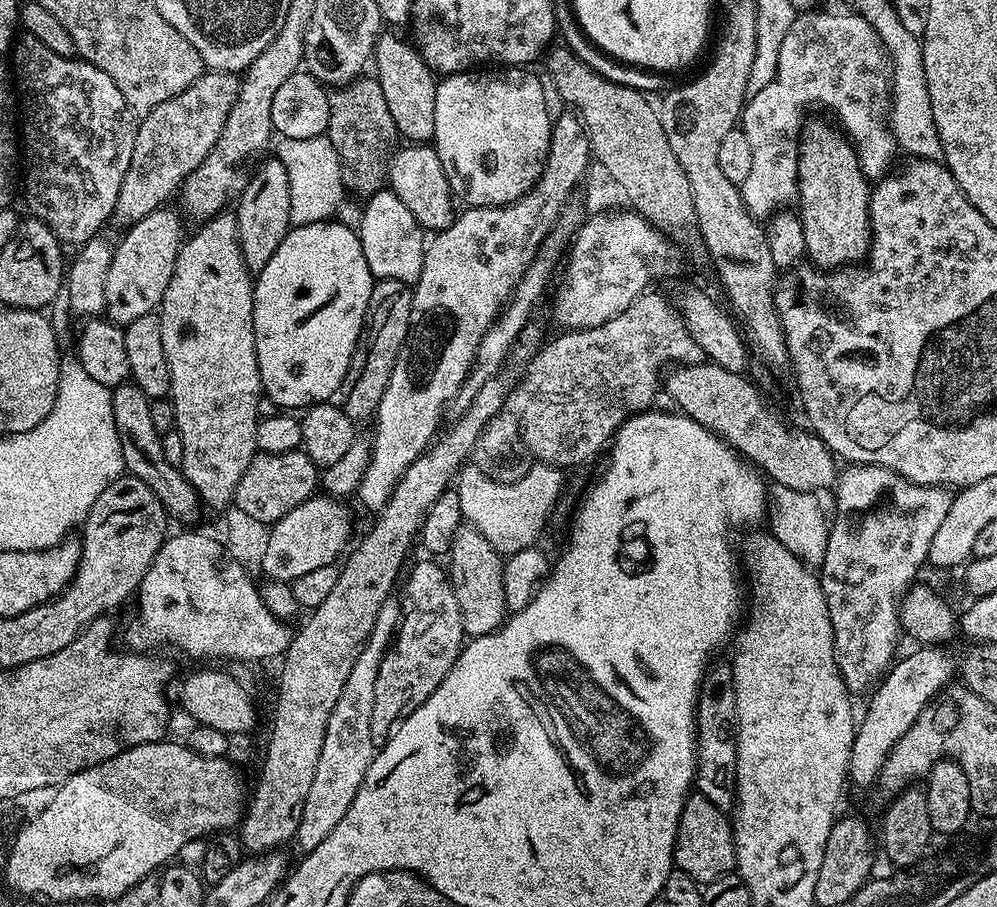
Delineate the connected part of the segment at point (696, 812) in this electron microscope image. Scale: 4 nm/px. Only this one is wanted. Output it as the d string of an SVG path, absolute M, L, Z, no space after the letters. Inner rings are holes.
M699 794L687 797L676 831L676 849L672 855L675 867L694 878L701 886L708 885L719 876L729 875L736 866L736 847L732 841L732 822L729 813L724 812L710 798Z

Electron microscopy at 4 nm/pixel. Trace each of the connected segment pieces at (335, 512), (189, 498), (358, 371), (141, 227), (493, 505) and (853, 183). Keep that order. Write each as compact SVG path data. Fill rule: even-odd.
M316 494L271 525L268 547L260 561L260 567L264 572L263 575L267 579L291 583L293 580L302 577L303 574L308 574L311 570L318 570L321 566L335 563L339 559L337 557L340 554L342 556L351 543L351 540L344 536L344 520L354 520L354 518L351 509L346 508L343 504L345 504L343 501L335 497Z
M130 382L117 385L111 393L115 428L118 430L119 444L122 446L125 471L150 486L173 521L194 521L202 511L200 497L179 467L166 462L162 454L161 433L151 421L149 397Z
M376 280L372 285L372 297L368 303L368 318L364 325L360 343L356 345L356 352L348 367L348 373L342 385L344 413L354 422L361 422L375 417L378 406L382 402L382 394L386 394L386 386L390 382L390 374L396 365L398 354L408 337L410 330L410 314L412 313L412 288L402 282L393 280Z
M161 206L146 214L146 218L142 218L137 224L131 225L125 231L128 233L120 241L115 241L110 270L106 270L106 306L104 307L107 319L112 323L126 326L134 322L134 318L142 318L142 314L150 314L159 309L166 294L166 286L170 286L170 278L174 274L178 250L182 243L180 220L182 221L181 213L175 207Z
M533 464L531 468L529 468L527 474L525 474L522 478L518 478L517 480L509 480L507 482L502 480L495 480L494 478L490 478L483 470L475 466L465 466L460 469L458 475L454 480L454 491L458 494L458 502L462 502L462 512L464 514L464 519L467 521L471 527L476 528L478 530L478 534L482 534L482 538L486 538L486 542L490 542L490 546L494 546L494 550L498 550L500 555L507 558L509 556L513 556L514 554L518 554L518 550L526 550L527 548L533 547L537 543L536 540L540 535L544 532L544 527L548 524L548 515L552 512L552 507L556 504L556 499L560 496L560 490L564 486L564 476L565 473L561 471L559 468L552 467L551 464Z
M809 121L800 129L796 192L807 259L817 268L839 270L863 261L871 247L870 184L852 141L830 126Z

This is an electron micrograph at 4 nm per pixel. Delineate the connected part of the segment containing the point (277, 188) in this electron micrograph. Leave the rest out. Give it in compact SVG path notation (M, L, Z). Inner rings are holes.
M279 158L271 159L265 159L253 171L248 185L240 193L238 203L234 208L238 222L242 258L248 269L256 274L264 269L266 262L270 262L270 258L274 258L274 250L278 250L282 238L286 238L288 229L292 224L290 218L290 182L286 178L286 166L282 166Z

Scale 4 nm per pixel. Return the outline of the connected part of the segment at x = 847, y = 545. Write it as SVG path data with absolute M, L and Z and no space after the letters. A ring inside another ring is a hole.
M877 464L841 467L835 492L836 520L834 516L828 529L826 558L818 566L820 585L826 594L826 610L830 610L836 661L844 684L849 693L868 694L884 679L885 672L894 663L896 643L902 637L900 599L919 577L916 575L920 567L925 567L930 538L934 538L934 530L938 530L939 524L946 519L953 493L943 486L915 484Z

